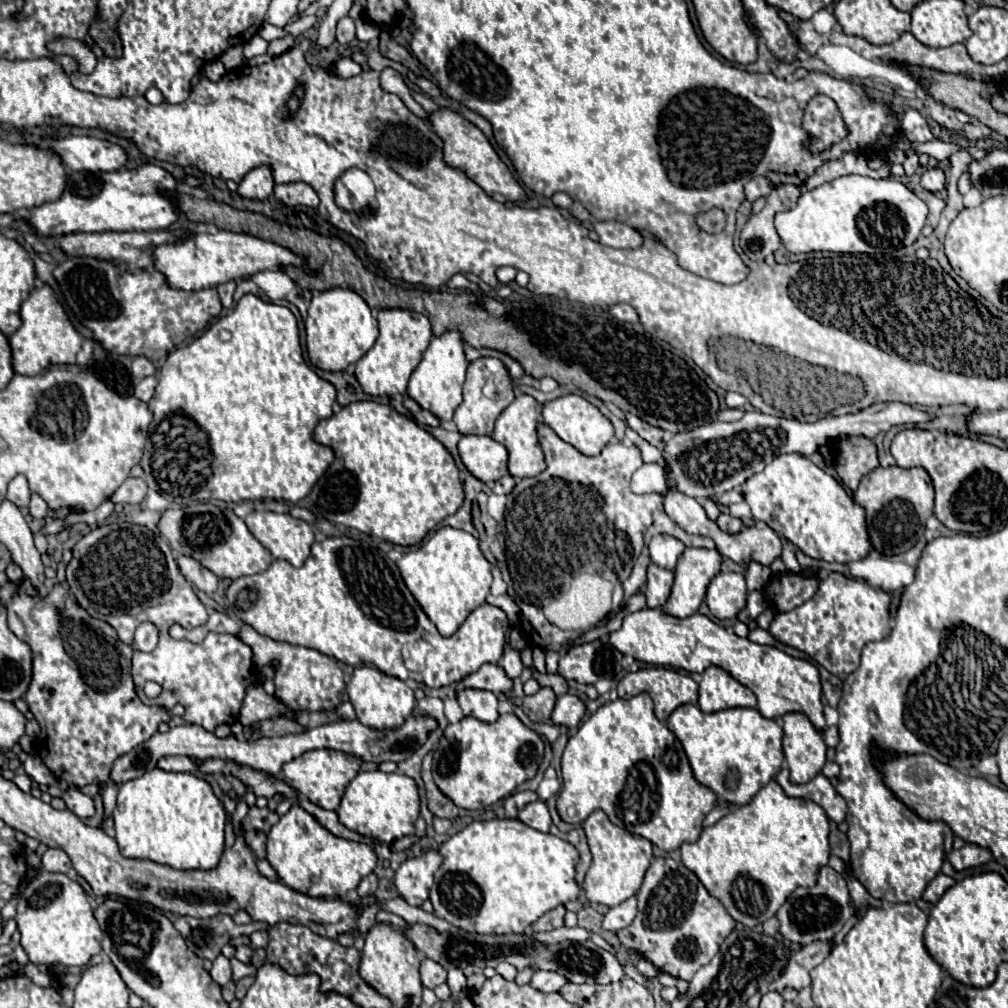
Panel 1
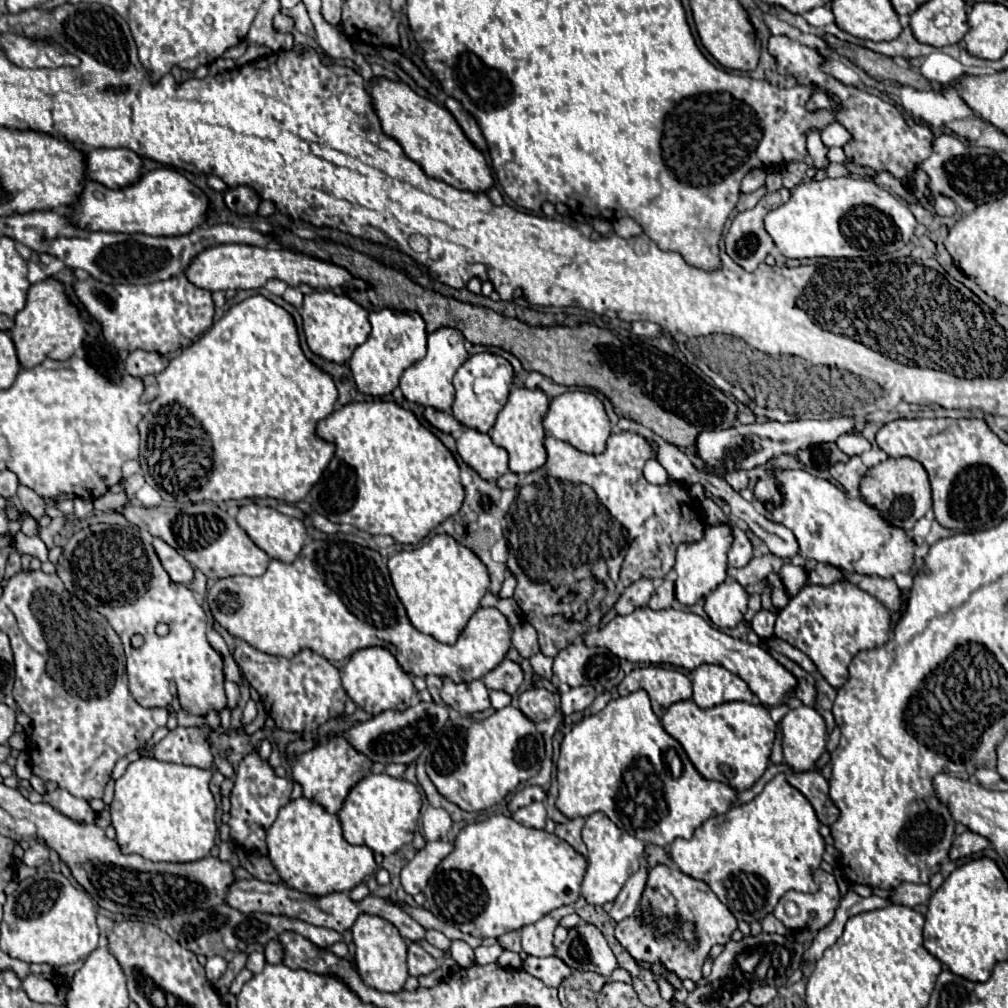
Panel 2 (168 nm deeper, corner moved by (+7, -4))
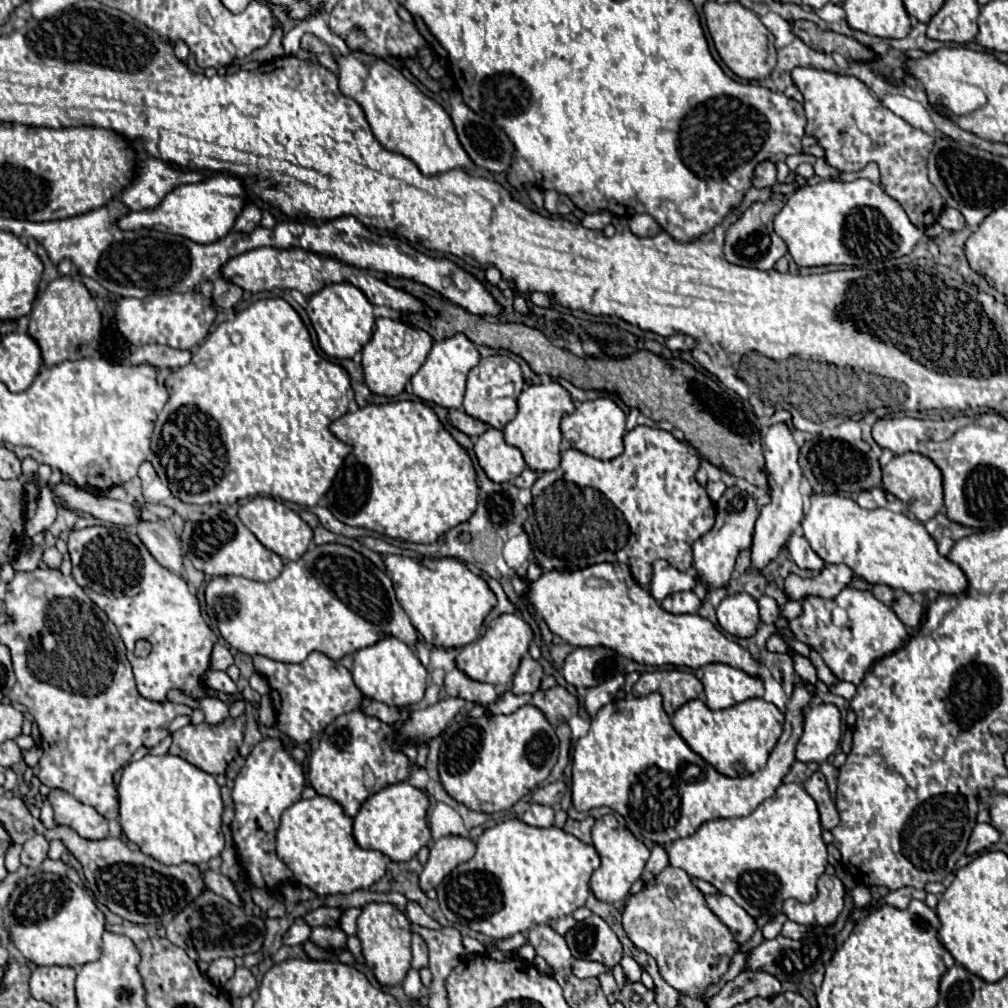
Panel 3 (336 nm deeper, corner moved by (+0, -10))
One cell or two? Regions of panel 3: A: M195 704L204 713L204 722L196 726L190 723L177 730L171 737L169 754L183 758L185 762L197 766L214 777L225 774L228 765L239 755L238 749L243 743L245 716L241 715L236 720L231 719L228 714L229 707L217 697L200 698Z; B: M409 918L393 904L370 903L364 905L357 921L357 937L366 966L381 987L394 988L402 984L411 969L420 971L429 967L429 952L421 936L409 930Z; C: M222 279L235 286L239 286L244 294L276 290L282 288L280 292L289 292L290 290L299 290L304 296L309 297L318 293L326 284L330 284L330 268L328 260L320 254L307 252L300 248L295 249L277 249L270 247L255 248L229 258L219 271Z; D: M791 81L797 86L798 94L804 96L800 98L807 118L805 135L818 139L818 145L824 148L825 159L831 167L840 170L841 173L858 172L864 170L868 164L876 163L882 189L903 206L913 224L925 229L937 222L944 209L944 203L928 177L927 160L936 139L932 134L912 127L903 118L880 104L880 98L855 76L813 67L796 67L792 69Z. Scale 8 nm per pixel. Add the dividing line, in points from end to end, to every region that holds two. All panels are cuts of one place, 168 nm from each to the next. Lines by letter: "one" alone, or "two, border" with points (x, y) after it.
A: two, border (228, 717), (217, 725), (206, 723), (204, 720)
B: two, border (412, 932), (410, 938), (411, 968)
C: one
D: one

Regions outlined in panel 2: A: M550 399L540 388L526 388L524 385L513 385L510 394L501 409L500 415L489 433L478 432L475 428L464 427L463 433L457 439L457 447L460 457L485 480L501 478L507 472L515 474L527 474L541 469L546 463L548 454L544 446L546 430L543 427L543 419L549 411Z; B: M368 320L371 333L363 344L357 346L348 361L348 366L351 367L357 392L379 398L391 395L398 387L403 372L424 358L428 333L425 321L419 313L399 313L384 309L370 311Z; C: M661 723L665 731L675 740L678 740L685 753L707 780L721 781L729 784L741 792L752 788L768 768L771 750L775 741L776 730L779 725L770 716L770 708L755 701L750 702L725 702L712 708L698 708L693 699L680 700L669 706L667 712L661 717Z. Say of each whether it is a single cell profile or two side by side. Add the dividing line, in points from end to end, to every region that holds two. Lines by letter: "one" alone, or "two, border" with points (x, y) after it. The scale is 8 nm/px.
A: two, border (488, 433), (490, 439), (506, 451), (508, 455), (507, 464), (510, 470)
B: one
C: one

